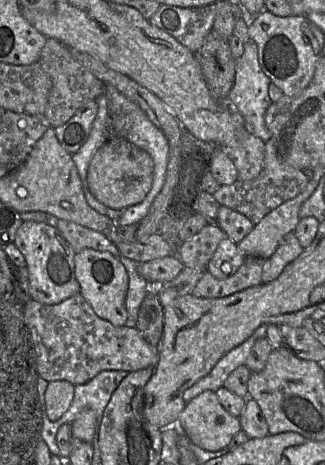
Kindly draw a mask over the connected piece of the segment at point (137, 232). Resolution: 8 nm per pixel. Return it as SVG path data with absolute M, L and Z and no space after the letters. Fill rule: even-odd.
M186 130L183 131L181 147L177 146L174 148L169 148L169 161L167 165L165 182L159 194L154 198L147 215L137 223L128 226L112 226L106 232L107 237L113 243L119 243L120 241L138 242L139 240L144 240L152 234L160 234L175 250L174 255L177 255L177 250L180 247L181 243L183 243L178 236L179 230L186 222L186 220L193 214L195 214L193 210L193 203L197 199L198 195L203 191L203 175L205 171L209 170L213 153L218 149L221 148L216 143L200 140L192 135L190 132Z

